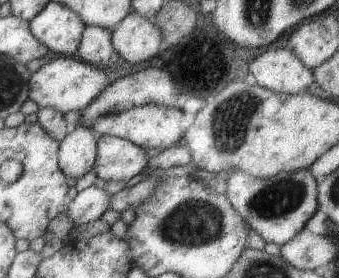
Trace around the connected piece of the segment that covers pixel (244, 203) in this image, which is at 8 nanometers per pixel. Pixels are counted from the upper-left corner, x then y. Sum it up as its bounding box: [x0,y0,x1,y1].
[225,169,318,245]

